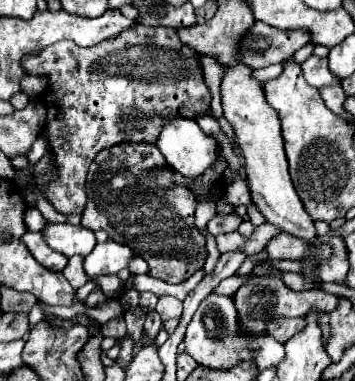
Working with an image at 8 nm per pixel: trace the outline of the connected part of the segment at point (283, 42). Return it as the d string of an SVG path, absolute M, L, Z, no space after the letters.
M255 21L253 33L249 31L241 43L241 59L253 69L273 63L289 61L297 49L311 43L311 35L303 29L275 29L267 23Z

